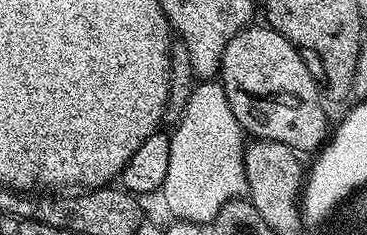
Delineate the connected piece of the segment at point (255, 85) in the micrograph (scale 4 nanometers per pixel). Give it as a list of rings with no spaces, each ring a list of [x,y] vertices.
[[[266,25],[255,26],[244,27],[231,38],[229,45],[225,47],[223,60],[219,63],[218,78],[225,89],[229,109],[233,109],[233,117],[237,117],[248,136],[289,145],[296,153],[318,152],[329,138],[329,127],[327,131],[327,111],[319,100],[320,84],[312,68],[299,48],[294,47],[280,31]]]

